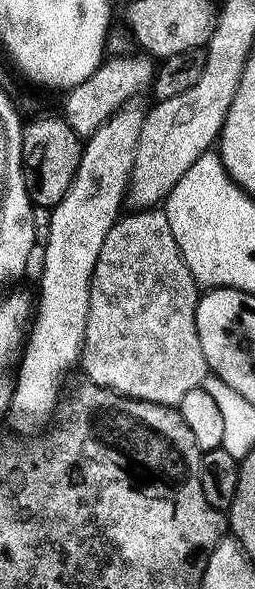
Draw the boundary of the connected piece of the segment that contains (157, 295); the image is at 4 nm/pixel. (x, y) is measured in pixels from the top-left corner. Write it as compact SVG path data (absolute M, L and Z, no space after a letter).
M164 207L145 208L141 211L130 211L128 214L122 215L117 223L111 226L107 238L103 238L103 250L99 250L99 262L95 262L95 270L91 278L89 313L85 327L85 346L79 361L80 371L85 371L89 375L86 377L92 383L98 384L100 388L109 388L113 392L118 392L120 396L126 396L131 400L146 400L147 402L170 406L180 405L180 400L188 392L193 392L196 388L198 391L204 385L207 375L203 346L199 346L199 330L195 326L198 299L198 282L191 274L187 262L183 262L183 254L179 250L179 246L175 246L175 234L171 234L171 222L167 222Z

